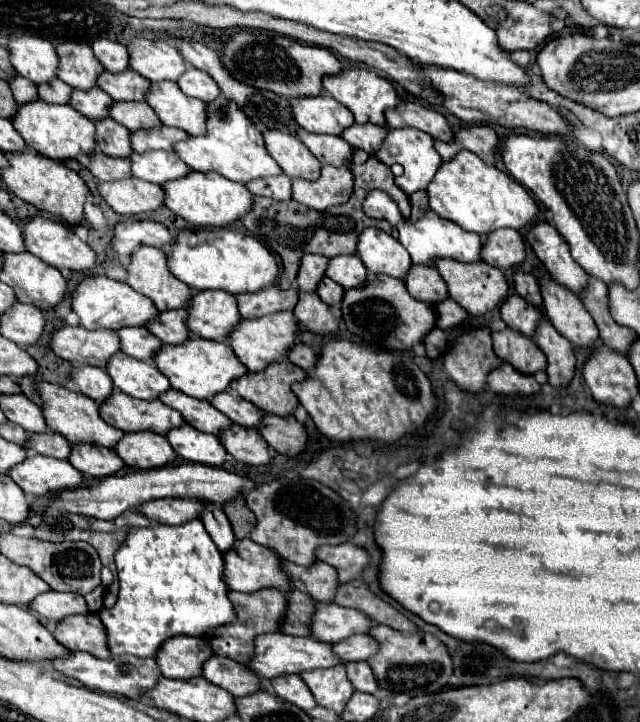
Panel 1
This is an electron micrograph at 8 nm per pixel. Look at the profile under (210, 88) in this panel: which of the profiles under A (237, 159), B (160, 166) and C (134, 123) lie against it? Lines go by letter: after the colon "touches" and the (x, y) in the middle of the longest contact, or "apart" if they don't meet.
A: touches (214, 99)
B: apart
C: apart

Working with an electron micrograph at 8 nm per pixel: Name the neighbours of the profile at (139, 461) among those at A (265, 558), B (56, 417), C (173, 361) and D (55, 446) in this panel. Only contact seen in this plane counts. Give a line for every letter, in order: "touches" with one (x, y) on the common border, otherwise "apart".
A: apart
B: touches (117, 440)
C: apart
D: apart

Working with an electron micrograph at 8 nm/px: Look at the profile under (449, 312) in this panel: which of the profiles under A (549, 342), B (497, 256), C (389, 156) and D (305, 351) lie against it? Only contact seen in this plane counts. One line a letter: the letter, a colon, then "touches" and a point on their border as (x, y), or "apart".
A: apart
B: apart
C: apart
D: apart

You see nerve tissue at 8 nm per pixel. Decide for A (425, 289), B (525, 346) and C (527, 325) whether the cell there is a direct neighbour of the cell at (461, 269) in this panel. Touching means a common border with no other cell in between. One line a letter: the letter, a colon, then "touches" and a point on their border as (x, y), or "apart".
A: touches (442, 279)
B: apart
C: touches (503, 300)

